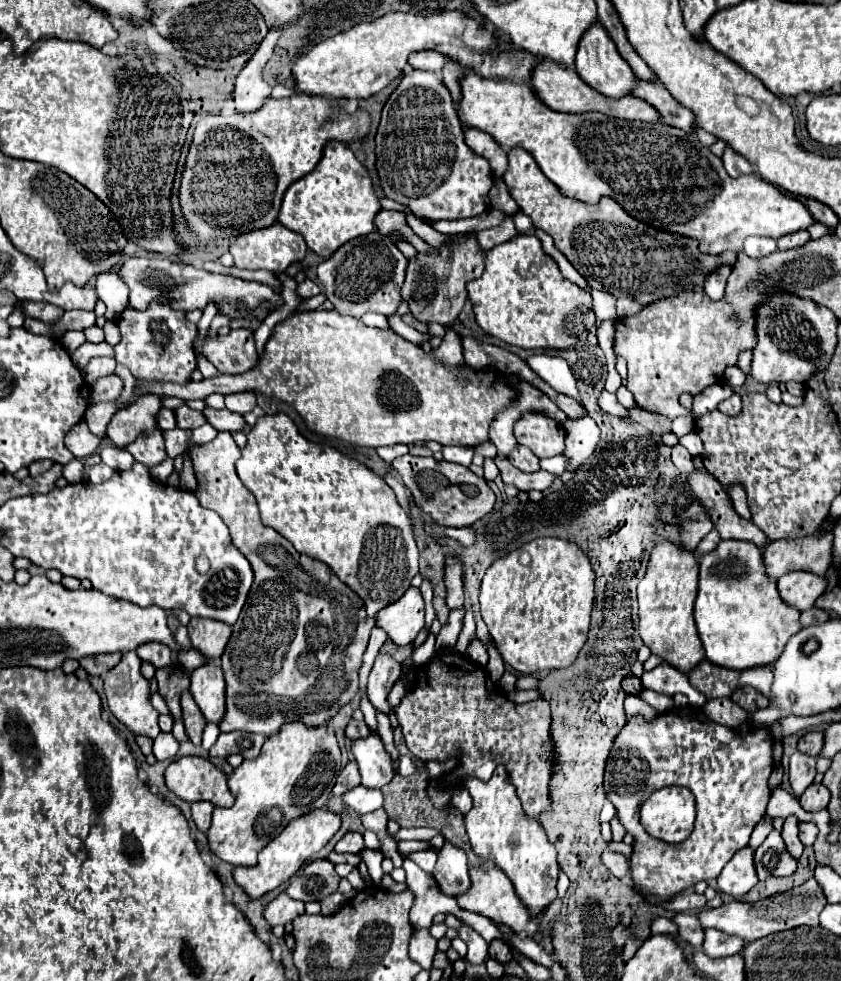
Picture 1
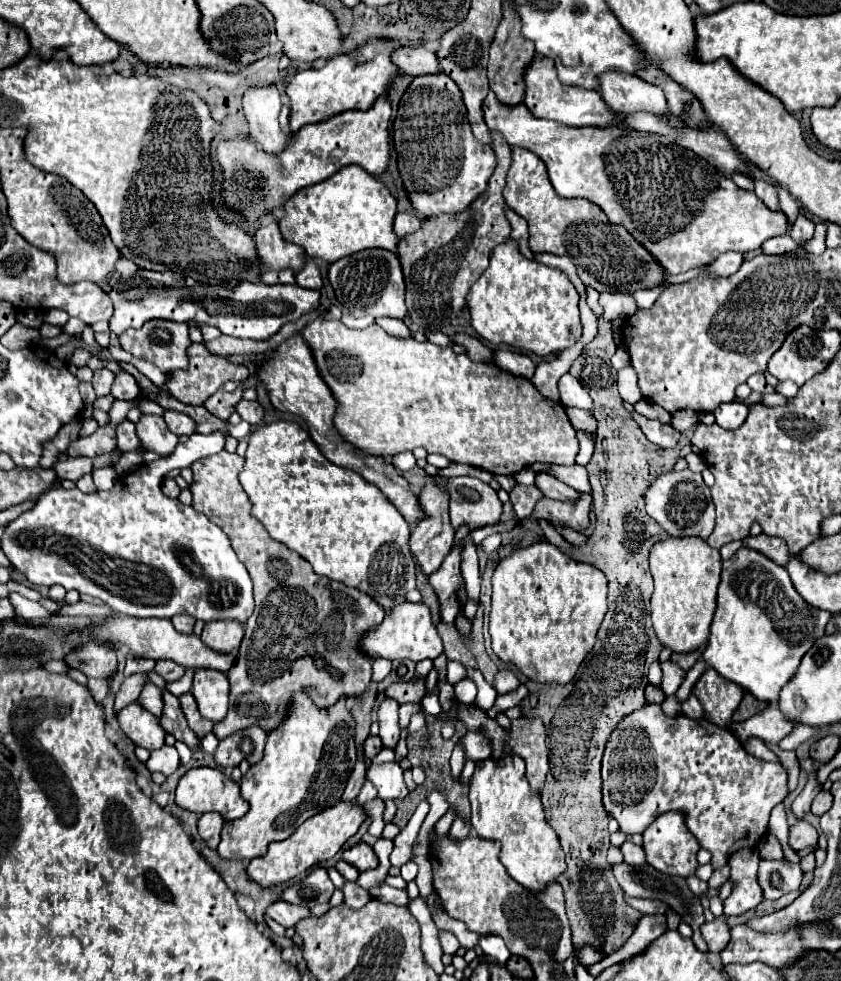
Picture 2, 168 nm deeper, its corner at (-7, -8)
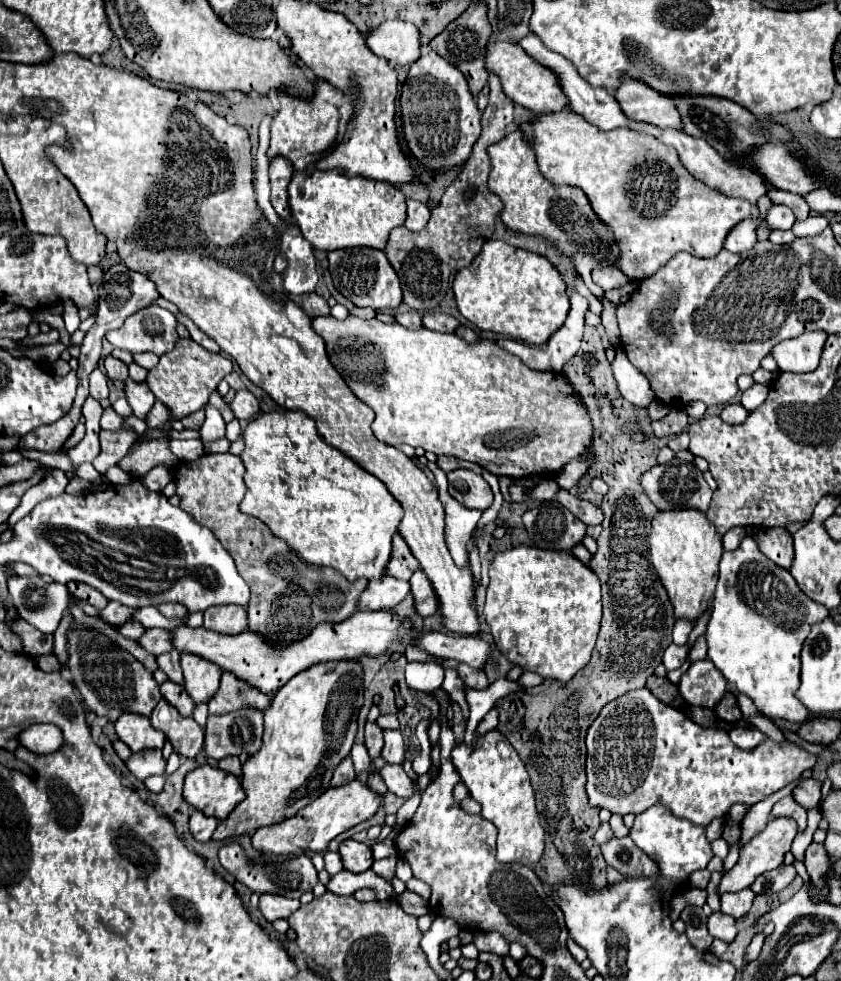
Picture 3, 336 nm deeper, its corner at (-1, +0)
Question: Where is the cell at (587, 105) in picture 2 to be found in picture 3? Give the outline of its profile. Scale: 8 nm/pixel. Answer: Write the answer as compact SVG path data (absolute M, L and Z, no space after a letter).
M489 41L487 45L487 71L493 71L499 75L503 91L507 97L511 97L517 105L523 105L531 109L533 113L549 113L549 111L565 111L567 107L567 97L563 95L563 87L559 83L559 77L515 43L505 43L505 41Z

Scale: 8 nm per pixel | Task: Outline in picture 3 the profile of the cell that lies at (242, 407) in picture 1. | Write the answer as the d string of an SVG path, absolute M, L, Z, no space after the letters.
M247 389L245 391L237 391L237 395L231 401L231 409L233 409L233 413L235 413L237 419L247 419L249 421L259 411L259 401Z

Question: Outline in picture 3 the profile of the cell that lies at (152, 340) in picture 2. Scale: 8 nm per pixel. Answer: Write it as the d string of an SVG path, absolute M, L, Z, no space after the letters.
M151 305L133 313L121 329L115 329L105 337L113 347L129 353L151 351L155 355L163 355L171 351L179 339L175 327L177 319L173 313L161 309L159 305Z

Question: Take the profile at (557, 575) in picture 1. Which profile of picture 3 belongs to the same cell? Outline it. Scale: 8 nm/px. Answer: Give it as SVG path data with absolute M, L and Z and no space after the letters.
M517 545L495 555L489 567L489 587L485 601L485 621L497 649L521 669L533 671L543 679L569 681L587 665L601 621L601 581L599 577L567 551L547 551L531 545Z

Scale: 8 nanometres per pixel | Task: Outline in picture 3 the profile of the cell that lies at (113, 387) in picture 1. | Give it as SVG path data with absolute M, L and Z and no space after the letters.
M109 355L109 357L105 357L103 363L105 363L105 371L107 371L109 379L121 379L121 381L127 379L127 365L123 361Z

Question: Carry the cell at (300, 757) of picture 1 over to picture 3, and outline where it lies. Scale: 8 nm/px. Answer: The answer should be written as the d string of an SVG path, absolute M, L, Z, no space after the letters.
M329 661L317 663L295 677L291 677L273 697L269 709L265 711L265 733L261 749L243 763L241 785L245 791L245 801L241 801L227 819L223 819L212 839L229 841L239 835L253 835L255 829L265 825L281 823L293 817L299 809L315 801L321 793L329 789L335 767L349 755L351 745L357 735L357 713L363 705L363 671L359 661Z

